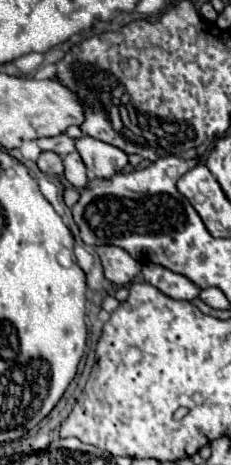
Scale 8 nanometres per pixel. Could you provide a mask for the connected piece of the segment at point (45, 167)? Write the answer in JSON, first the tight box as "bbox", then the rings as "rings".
{"bbox":[36,152,64,176],"rings":[[[42,152],[42,154],[38,156],[36,164],[38,164],[38,168],[40,168],[44,174],[48,174],[48,176],[62,176],[62,172],[64,172],[62,158],[60,158],[58,154],[54,154],[54,152]]]}

